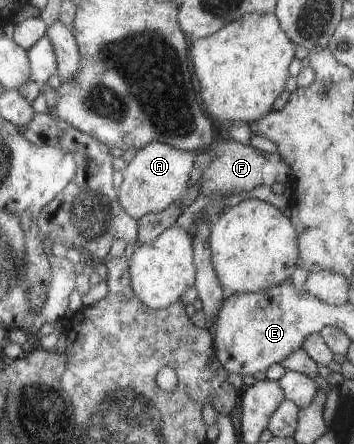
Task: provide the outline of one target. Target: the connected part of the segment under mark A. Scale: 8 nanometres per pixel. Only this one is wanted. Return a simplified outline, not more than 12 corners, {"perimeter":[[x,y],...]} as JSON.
{"perimeter":[[156,141],[121,174],[119,205],[138,220],[183,200],[195,152]]}

